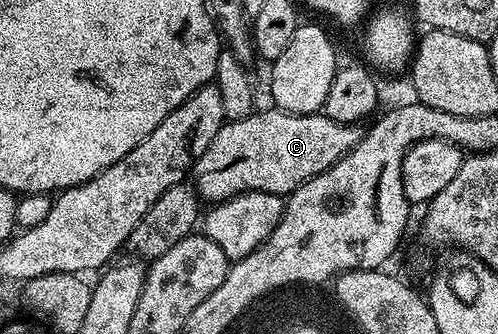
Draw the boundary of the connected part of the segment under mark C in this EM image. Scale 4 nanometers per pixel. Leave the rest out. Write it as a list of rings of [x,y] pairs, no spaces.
[[[254,110],[246,119],[230,119],[197,158],[191,172],[192,186],[206,204],[224,203],[244,191],[262,191],[287,197],[299,185],[331,169],[362,137],[360,126],[340,123],[324,113],[296,115],[290,111]]]

